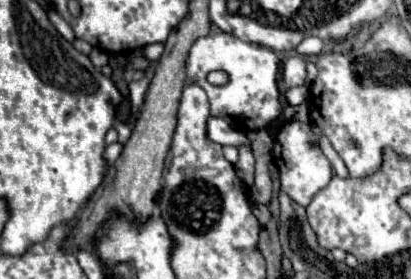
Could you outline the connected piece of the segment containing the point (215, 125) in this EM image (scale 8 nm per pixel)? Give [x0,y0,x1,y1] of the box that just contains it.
[207,117,249,145]

